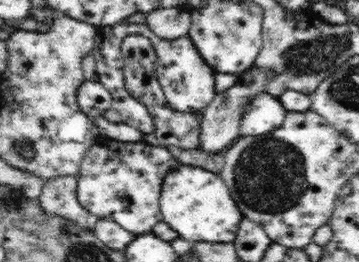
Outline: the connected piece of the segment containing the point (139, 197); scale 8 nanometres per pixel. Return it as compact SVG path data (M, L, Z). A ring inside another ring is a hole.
M100 137L85 153L79 171L74 175L78 202L97 218L110 218L130 233L150 233L163 220L159 206L163 179L168 170L180 164L162 145Z

